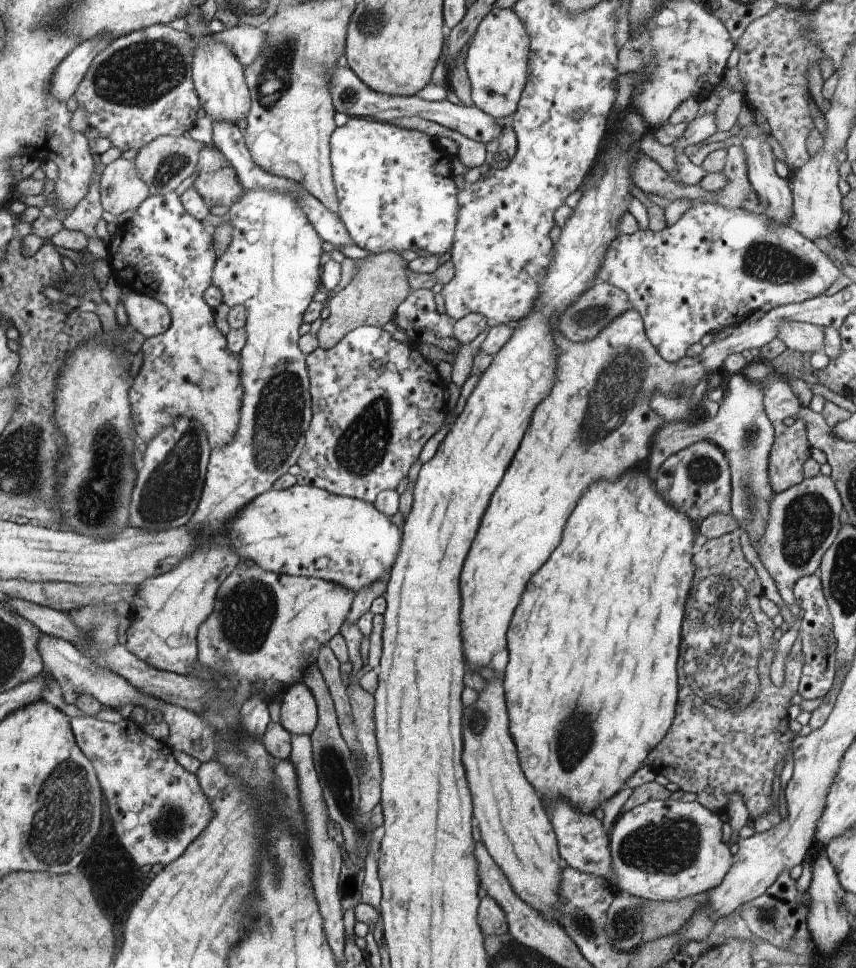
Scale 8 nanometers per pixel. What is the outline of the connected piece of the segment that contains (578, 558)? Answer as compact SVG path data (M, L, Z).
M630 470L616 481L598 481L591 484L578 499L572 514L565 524L558 548L548 557L538 574L530 578L530 586L522 593L520 602L514 611L508 629L509 660L503 675L503 687L509 714L509 729L512 740L517 746L519 761L528 782L535 788L546 810L551 803L566 799L582 815L593 814L604 802L620 792L643 762L651 750L666 736L676 714L678 704L678 674L676 664L680 656L680 632L684 620L684 606L688 590L694 576L692 564L692 542L697 530L686 513L671 507L652 488L647 473L634 473Z

